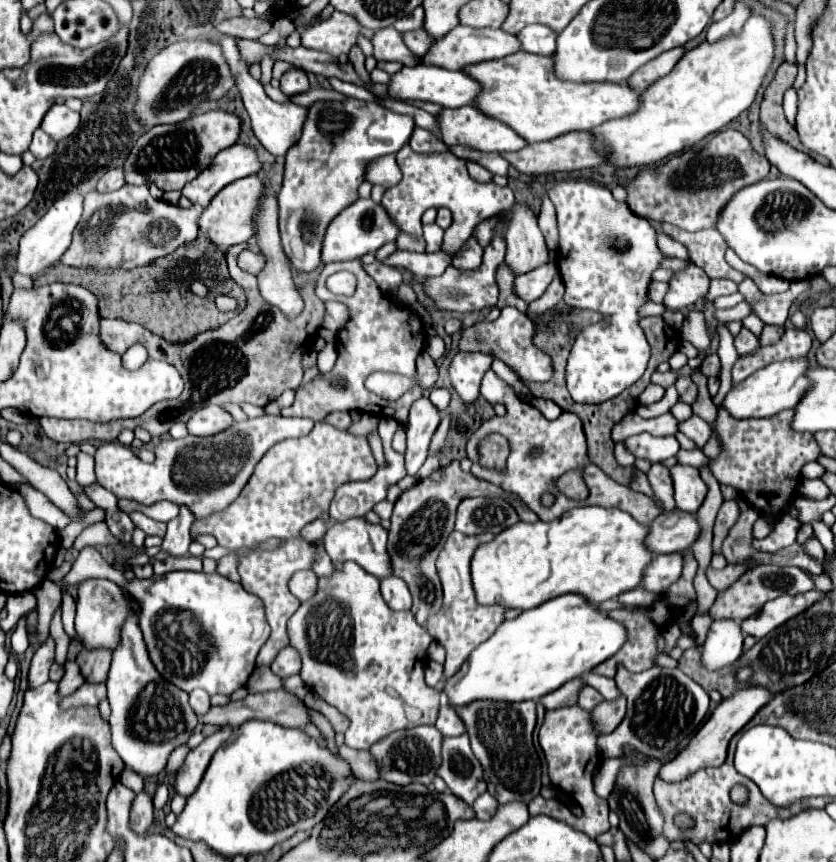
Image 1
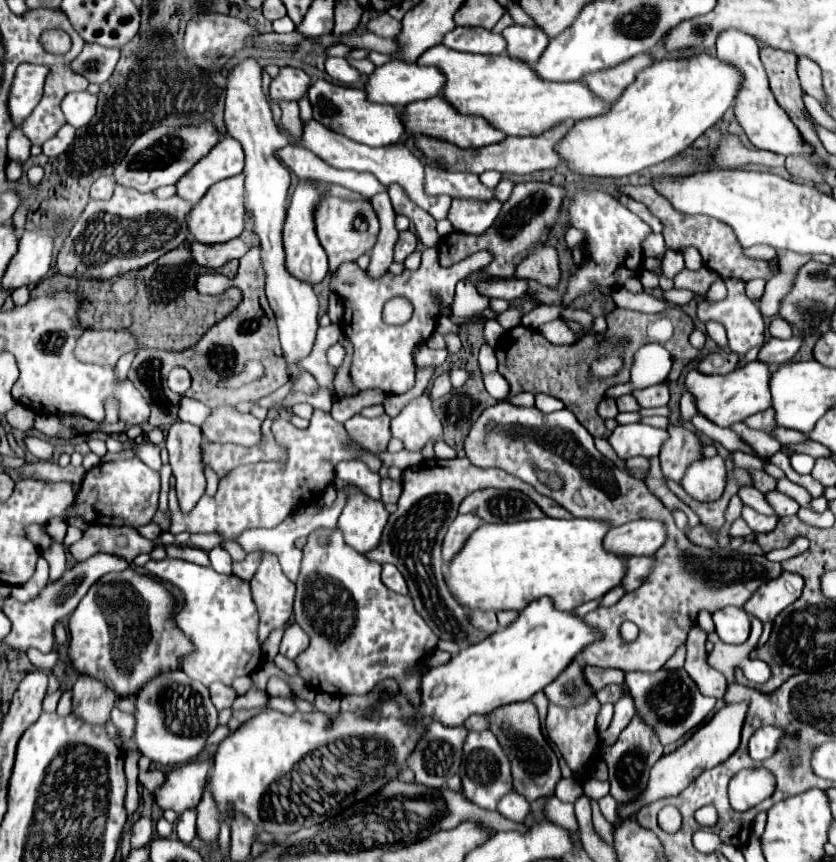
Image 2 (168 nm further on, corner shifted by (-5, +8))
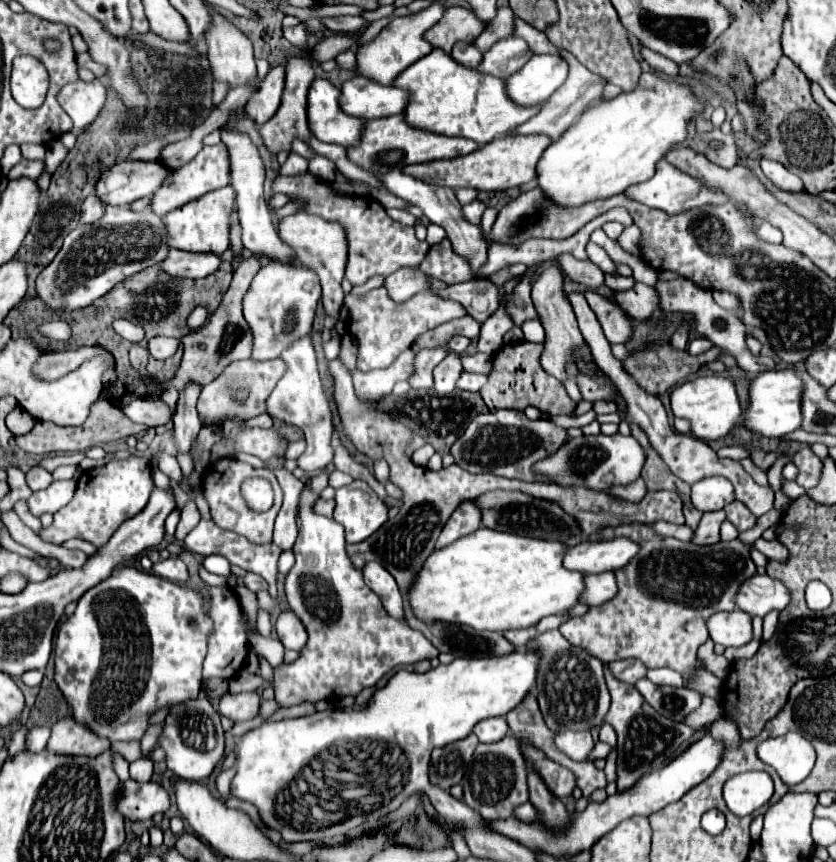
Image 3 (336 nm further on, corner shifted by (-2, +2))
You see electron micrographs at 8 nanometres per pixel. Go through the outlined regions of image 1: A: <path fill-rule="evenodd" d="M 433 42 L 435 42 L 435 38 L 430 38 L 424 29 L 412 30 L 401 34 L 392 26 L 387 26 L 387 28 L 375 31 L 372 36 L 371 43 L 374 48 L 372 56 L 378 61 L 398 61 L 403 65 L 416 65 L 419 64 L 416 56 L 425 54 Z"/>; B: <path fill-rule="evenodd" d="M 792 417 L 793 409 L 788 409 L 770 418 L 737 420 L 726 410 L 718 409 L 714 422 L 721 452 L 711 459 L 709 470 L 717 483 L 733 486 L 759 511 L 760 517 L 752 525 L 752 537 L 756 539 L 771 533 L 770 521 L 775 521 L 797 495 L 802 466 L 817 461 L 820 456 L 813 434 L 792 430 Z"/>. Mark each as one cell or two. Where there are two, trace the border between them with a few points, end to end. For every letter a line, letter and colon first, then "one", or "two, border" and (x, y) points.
A: two, border (401, 34), (402, 40), (416, 55)
B: one

